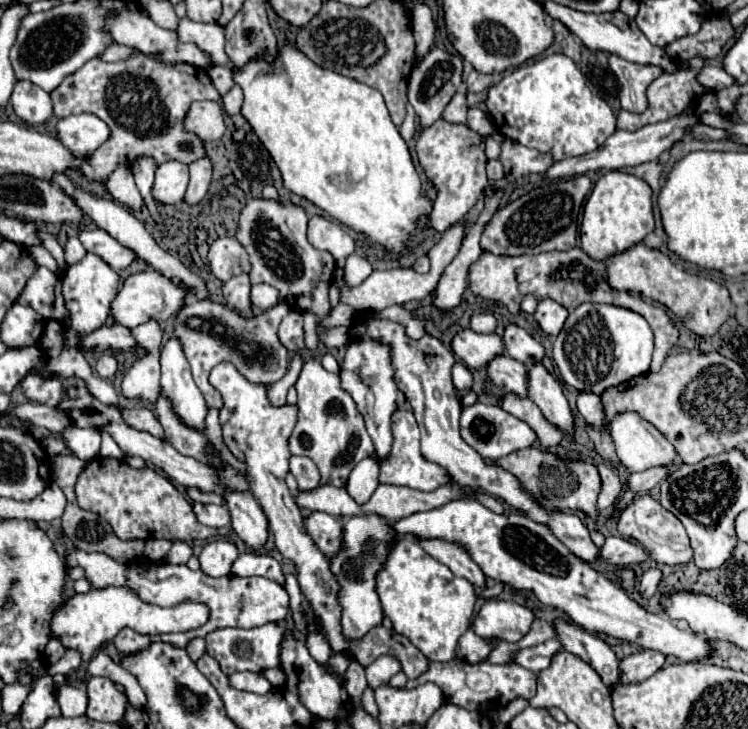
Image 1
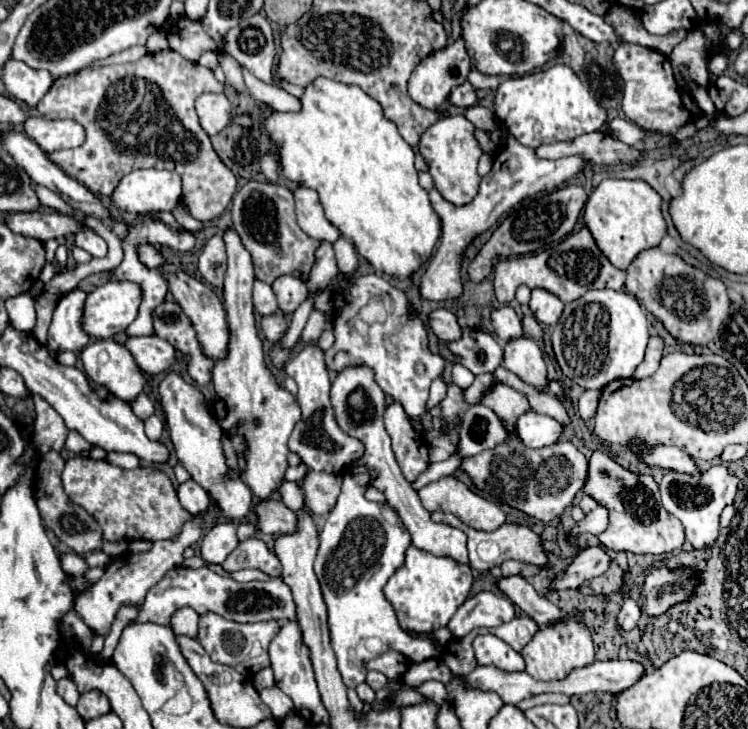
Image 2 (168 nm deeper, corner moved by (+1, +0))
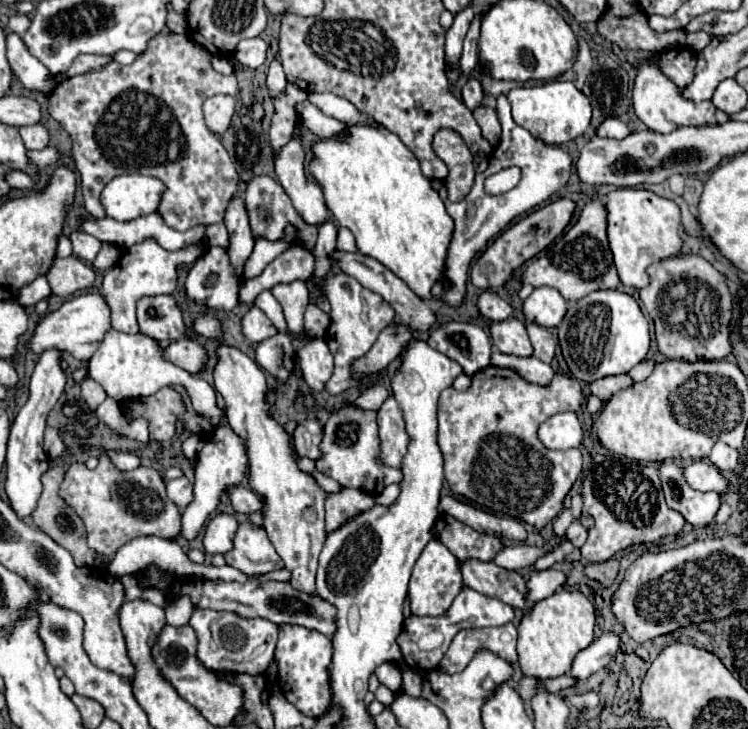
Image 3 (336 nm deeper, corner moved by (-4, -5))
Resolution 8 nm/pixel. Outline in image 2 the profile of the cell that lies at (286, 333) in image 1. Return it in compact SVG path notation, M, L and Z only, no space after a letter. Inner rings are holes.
M282 312L262 316L262 320L260 320L260 330L264 332L266 340L270 340L270 342L276 342L284 334L286 328L288 328L288 322L286 322L286 316Z

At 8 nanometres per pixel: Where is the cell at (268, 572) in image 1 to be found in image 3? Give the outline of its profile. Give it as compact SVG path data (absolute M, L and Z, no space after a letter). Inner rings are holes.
M243 521L233 543L235 547L233 551L229 551L229 555L225 555L225 561L245 575L265 575L275 569L283 569L281 557L269 543L269 537L263 529L255 529L247 521Z

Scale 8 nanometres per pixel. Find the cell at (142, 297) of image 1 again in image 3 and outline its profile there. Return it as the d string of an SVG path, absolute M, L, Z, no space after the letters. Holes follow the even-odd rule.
M83 293L63 303L61 309L41 319L33 339L29 341L29 349L35 353L43 353L47 349L57 347L61 351L71 353L75 359L89 359L97 351L97 347L101 345L101 339L109 329L111 329L111 307L107 299L101 293Z

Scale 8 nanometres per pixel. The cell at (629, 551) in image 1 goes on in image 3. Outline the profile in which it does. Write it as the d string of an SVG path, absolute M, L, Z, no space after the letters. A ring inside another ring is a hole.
M547 569L547 571L531 571L529 573L529 601L543 601L557 593L567 583L567 573L559 569Z

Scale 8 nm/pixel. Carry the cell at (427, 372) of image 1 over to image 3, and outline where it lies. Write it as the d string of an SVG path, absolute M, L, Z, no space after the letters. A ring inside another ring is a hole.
M333 273L325 279L325 293L327 301L331 303L331 325L325 335L325 341L335 357L335 371L333 377L327 383L327 391L331 395L339 395L349 389L357 387L369 387L385 377L385 369L365 375L357 381L353 373L353 363L367 355L367 351L373 347L373 341L377 341L377 335L395 319L395 309L379 295L359 285L357 279L345 275L345 273Z

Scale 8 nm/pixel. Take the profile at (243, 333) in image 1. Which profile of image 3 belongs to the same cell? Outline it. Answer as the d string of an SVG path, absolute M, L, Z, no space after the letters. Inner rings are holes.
M171 295L141 299L141 303L137 303L137 319L141 333L157 343L179 341L187 335L187 325Z

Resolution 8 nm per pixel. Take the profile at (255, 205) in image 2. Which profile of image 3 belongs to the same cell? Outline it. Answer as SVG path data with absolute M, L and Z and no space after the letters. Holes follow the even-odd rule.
M255 177L245 191L245 209L249 215L249 225L253 231L255 239L267 239L267 241L283 241L285 239L285 231L289 225L293 225L297 229L295 235L295 243L299 243L303 249L311 251L315 247L317 241L317 227L309 227L295 211L291 199L287 197L285 189L279 185L279 181L271 179L271 177Z

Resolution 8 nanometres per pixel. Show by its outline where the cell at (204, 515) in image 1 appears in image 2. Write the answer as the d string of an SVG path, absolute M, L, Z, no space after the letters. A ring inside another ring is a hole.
M186 480L186 482L178 484L176 492L178 492L178 500L180 500L182 508L188 510L190 514L200 514L210 504L206 490L200 484L196 484L194 480Z

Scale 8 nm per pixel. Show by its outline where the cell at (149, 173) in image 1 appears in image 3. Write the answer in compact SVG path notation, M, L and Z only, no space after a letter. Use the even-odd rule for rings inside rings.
M145 239L133 247L127 247L119 263L115 263L113 269L105 273L105 279L101 285L103 289L99 289L105 295L105 299L109 299L109 305L113 311L113 329L131 333L131 335L139 333L139 323L135 315L137 301L147 295L171 295L177 287L177 265L183 261L197 261L201 255L203 255L201 243L185 247L177 253L169 253L155 239Z

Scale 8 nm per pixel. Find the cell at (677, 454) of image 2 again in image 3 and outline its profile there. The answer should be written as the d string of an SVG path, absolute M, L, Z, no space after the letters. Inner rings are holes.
M693 461L683 469L685 481L699 491L717 491L723 495L723 491L727 489L725 479L719 475L717 467L713 467L713 463L709 461Z

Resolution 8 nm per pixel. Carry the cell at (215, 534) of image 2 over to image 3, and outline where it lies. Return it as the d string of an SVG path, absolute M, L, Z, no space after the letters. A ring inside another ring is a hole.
M225 513L215 515L205 527L205 537L203 537L205 551L209 555L229 553L233 549L233 539L237 535L237 527L239 527L239 523L233 515L225 515Z

